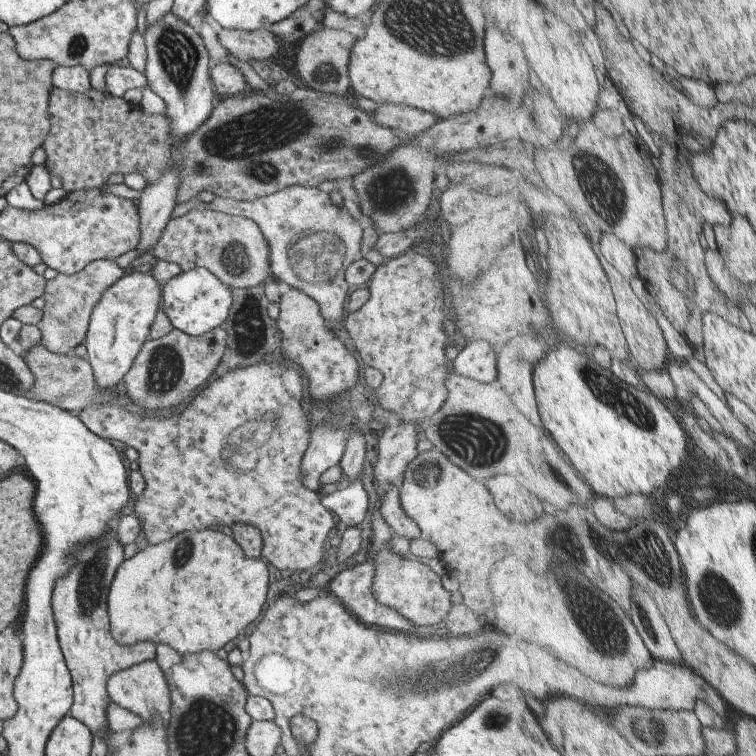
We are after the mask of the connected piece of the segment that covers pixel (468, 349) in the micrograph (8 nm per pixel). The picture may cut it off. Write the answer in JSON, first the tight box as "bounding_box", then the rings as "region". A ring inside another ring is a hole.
{"bounding_box":[449,340,497,384],"region":[[[484,340],[466,344],[449,366],[455,373],[482,384],[492,384],[497,380],[497,353]]]}

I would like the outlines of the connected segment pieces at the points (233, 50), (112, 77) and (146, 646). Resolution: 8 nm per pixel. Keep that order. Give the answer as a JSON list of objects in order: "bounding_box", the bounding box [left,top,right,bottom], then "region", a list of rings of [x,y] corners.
[{"bounding_box":[215,25,280,61],"region":[[[215,25],[218,41],[229,55],[241,61],[270,60],[280,50],[278,38],[270,29],[228,30]]]},{"bounding_box":[104,64,148,97],"region":[[[128,64],[124,67],[112,66],[106,72],[104,78],[105,90],[113,97],[123,97],[130,89],[136,90],[136,88],[140,88],[140,90],[143,90],[148,87],[145,74],[132,66],[128,66]]]},{"bounding_box":[52,530,157,737],"region":[[[106,530],[100,538],[74,546],[72,554],[74,566],[62,578],[56,580],[52,592],[52,610],[56,618],[58,642],[72,676],[74,702],[68,714],[86,726],[92,734],[110,732],[111,737],[112,730],[106,716],[111,700],[106,682],[112,674],[154,659],[157,644],[136,642],[124,646],[118,644],[110,634],[108,592],[114,574],[124,560],[124,548],[118,538],[114,538],[114,531]]]}]

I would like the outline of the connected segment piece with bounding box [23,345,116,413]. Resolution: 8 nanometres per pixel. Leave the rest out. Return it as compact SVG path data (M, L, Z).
M38 345L32 346L28 350L28 354L23 356L23 359L28 364L30 372L34 374L34 380L36 380L32 390L30 390L36 401L44 401L62 410L78 413L91 404L111 404L111 400L116 398L116 388L102 390L94 382L92 366L87 359L78 357L73 352L63 355L46 350L42 345Z

